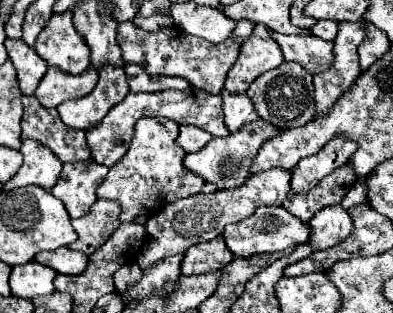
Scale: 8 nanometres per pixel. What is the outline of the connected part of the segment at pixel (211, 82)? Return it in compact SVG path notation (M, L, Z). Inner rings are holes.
M124 21L118 27L116 41L118 41L118 47L122 49L124 65L132 65L132 63L140 65L150 77L156 77L156 75L184 77L194 87L204 89L212 95L220 95L224 89L226 75L240 55L240 45L250 37L252 29L254 29L252 21L240 21L236 31L232 33L232 37L228 37L228 41L208 43L204 39L198 39L198 37L184 33L178 27L168 27L168 29L160 29L160 31L150 33L150 31L136 27L132 21Z

